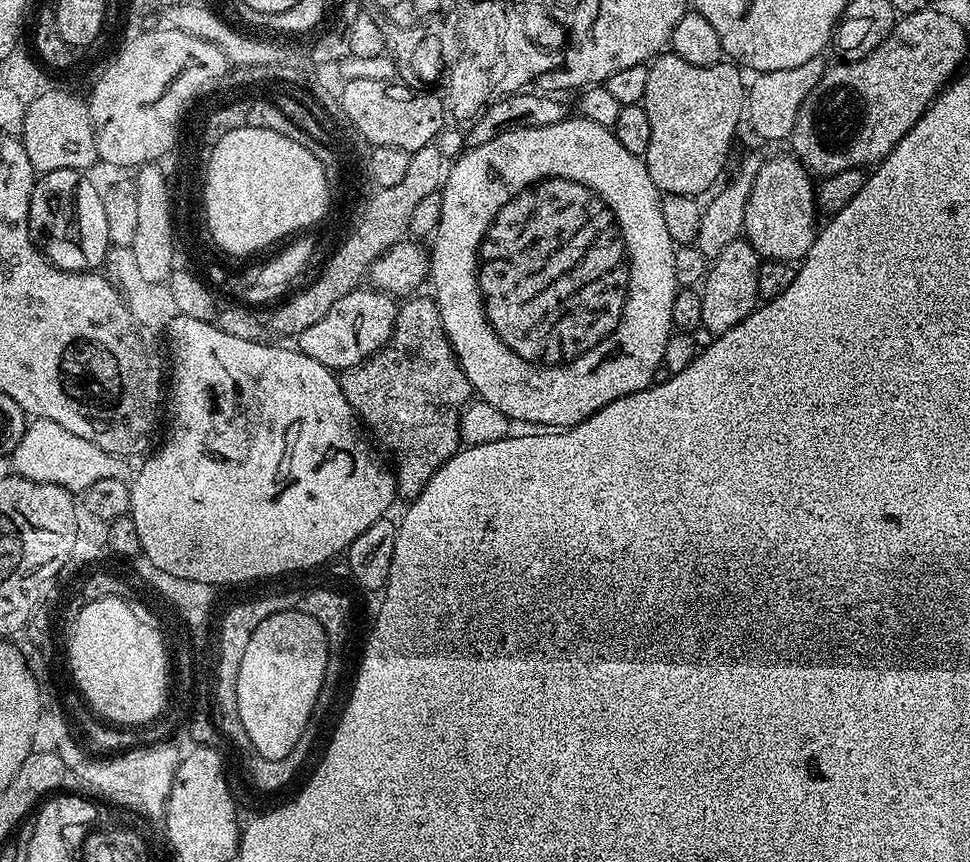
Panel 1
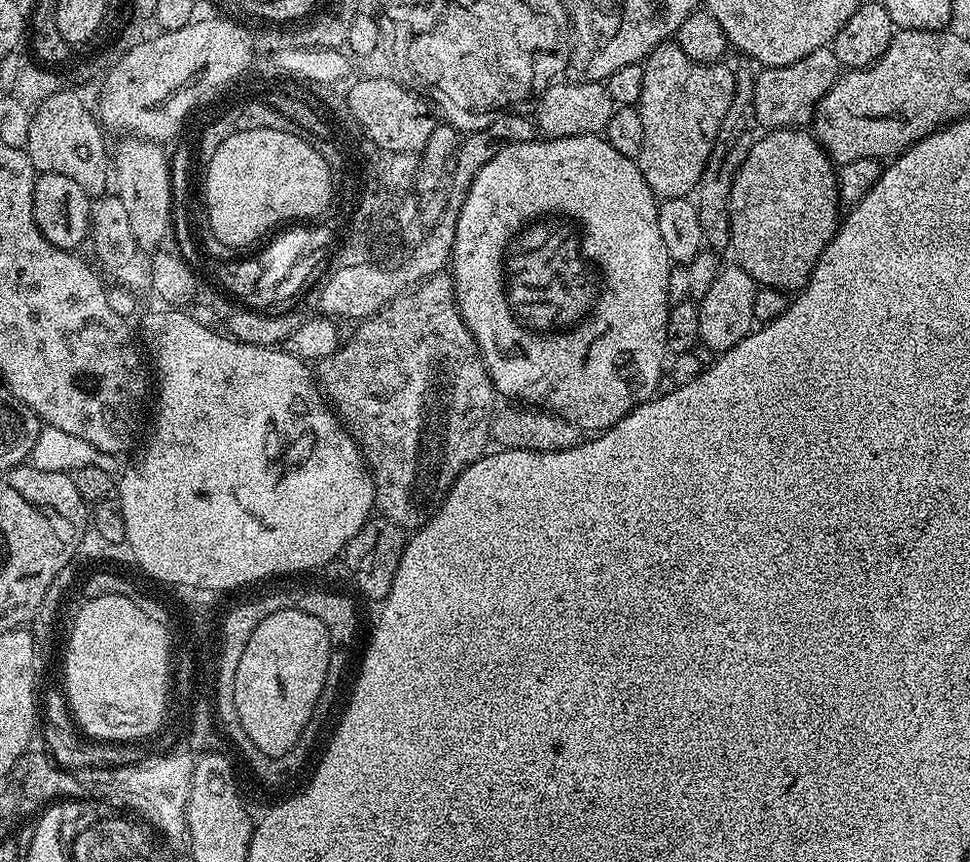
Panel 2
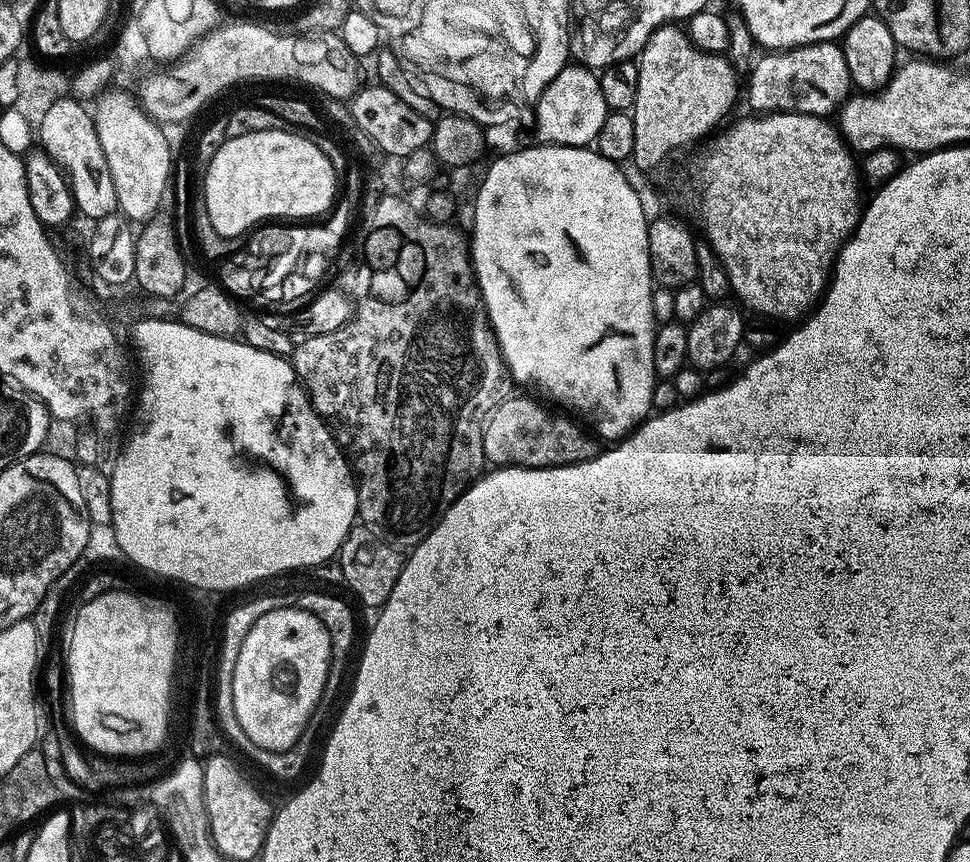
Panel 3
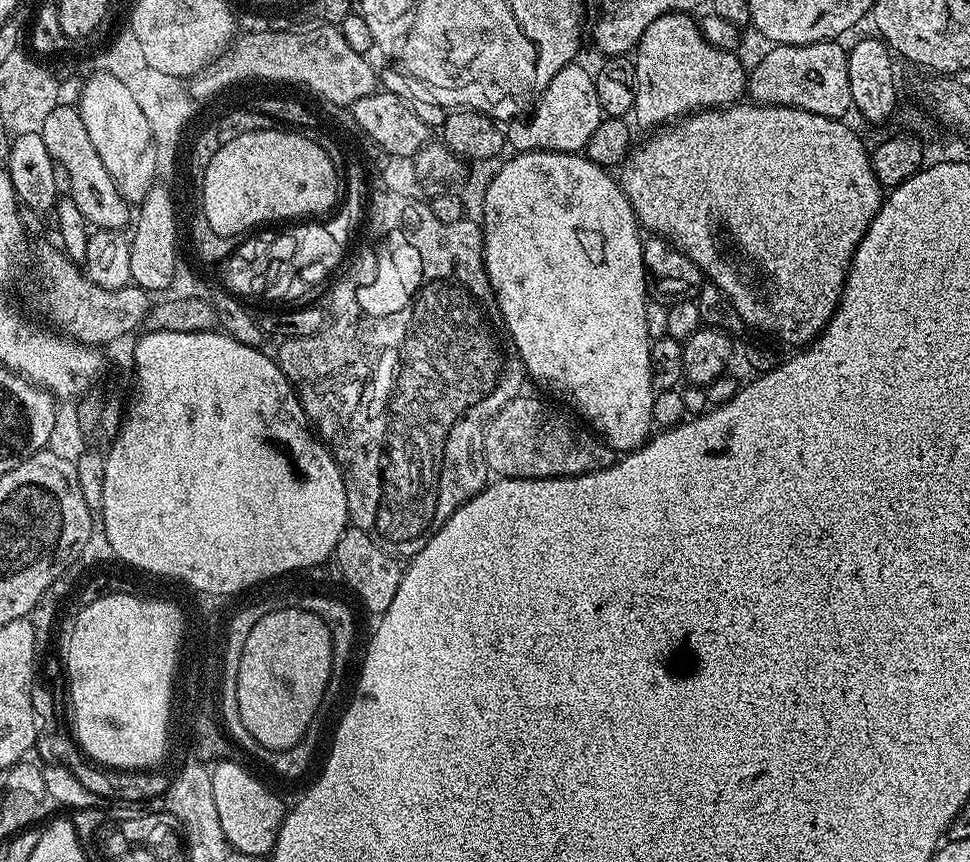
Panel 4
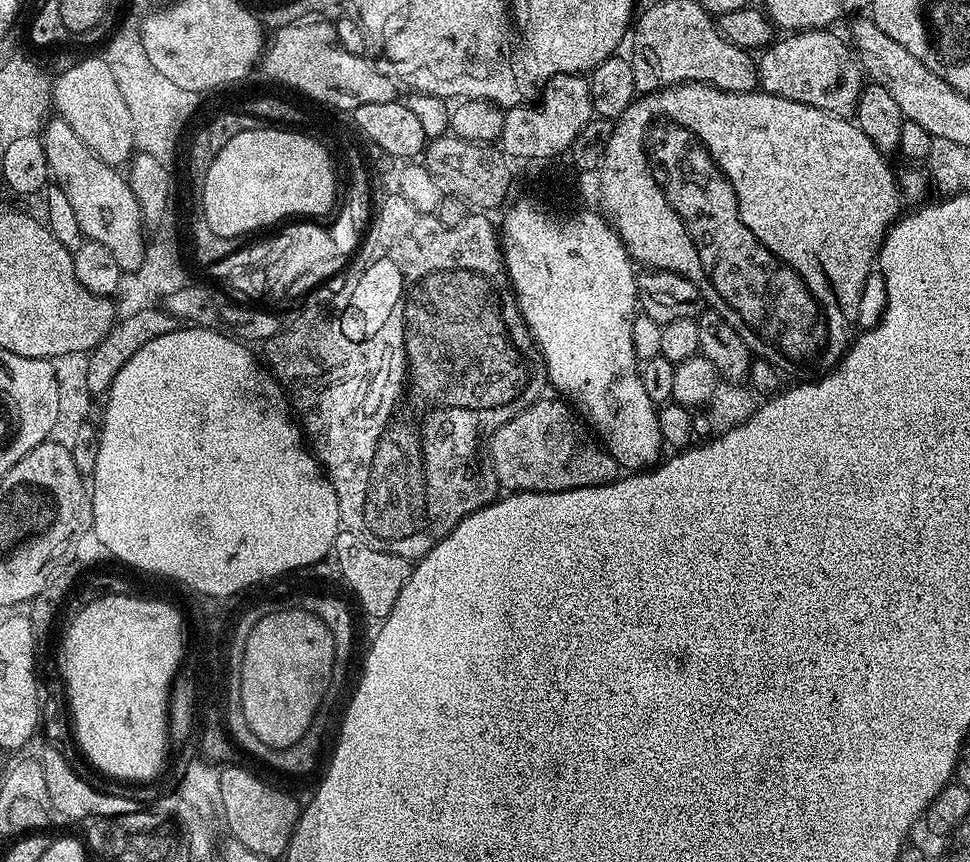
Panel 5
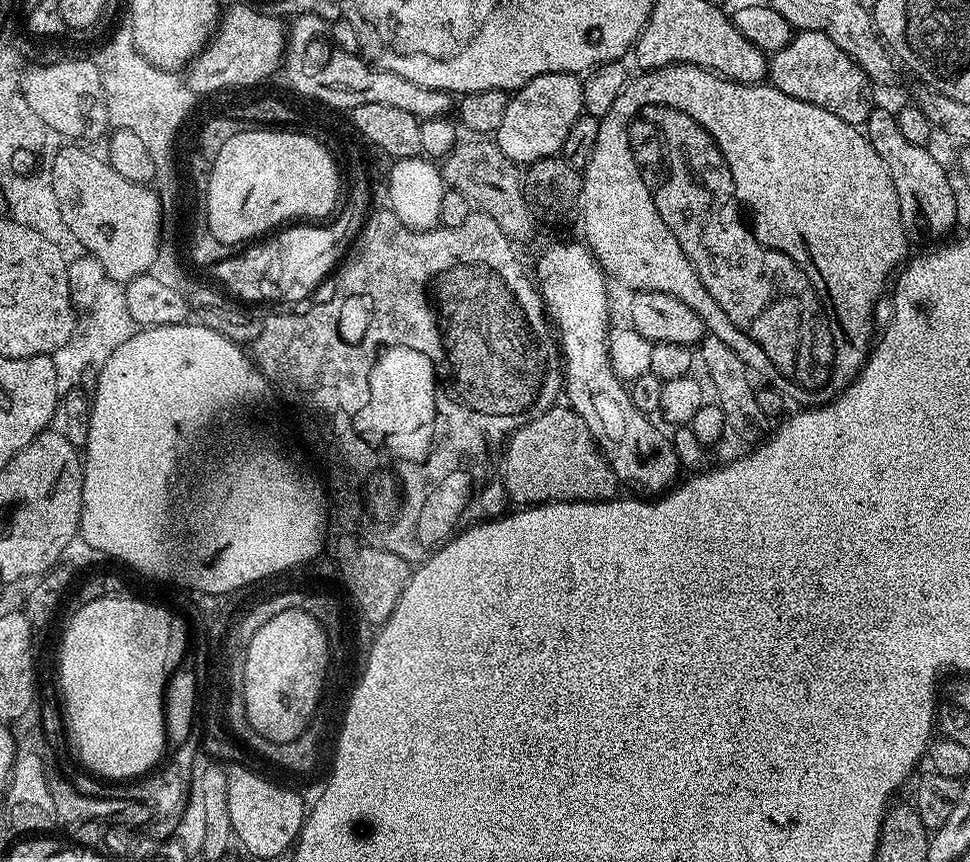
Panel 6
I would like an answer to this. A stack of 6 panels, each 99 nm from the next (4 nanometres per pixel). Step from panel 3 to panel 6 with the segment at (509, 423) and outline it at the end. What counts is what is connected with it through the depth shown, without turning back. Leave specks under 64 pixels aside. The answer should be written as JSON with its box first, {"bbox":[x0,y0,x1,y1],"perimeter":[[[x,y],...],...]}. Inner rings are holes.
{"bbox":[502,406,618,506],"perimeter":[[[571,406],[547,408],[534,421],[509,436],[502,453],[504,488],[520,506],[535,506],[554,500],[617,499],[618,481],[600,445],[590,434],[590,426]]]}

